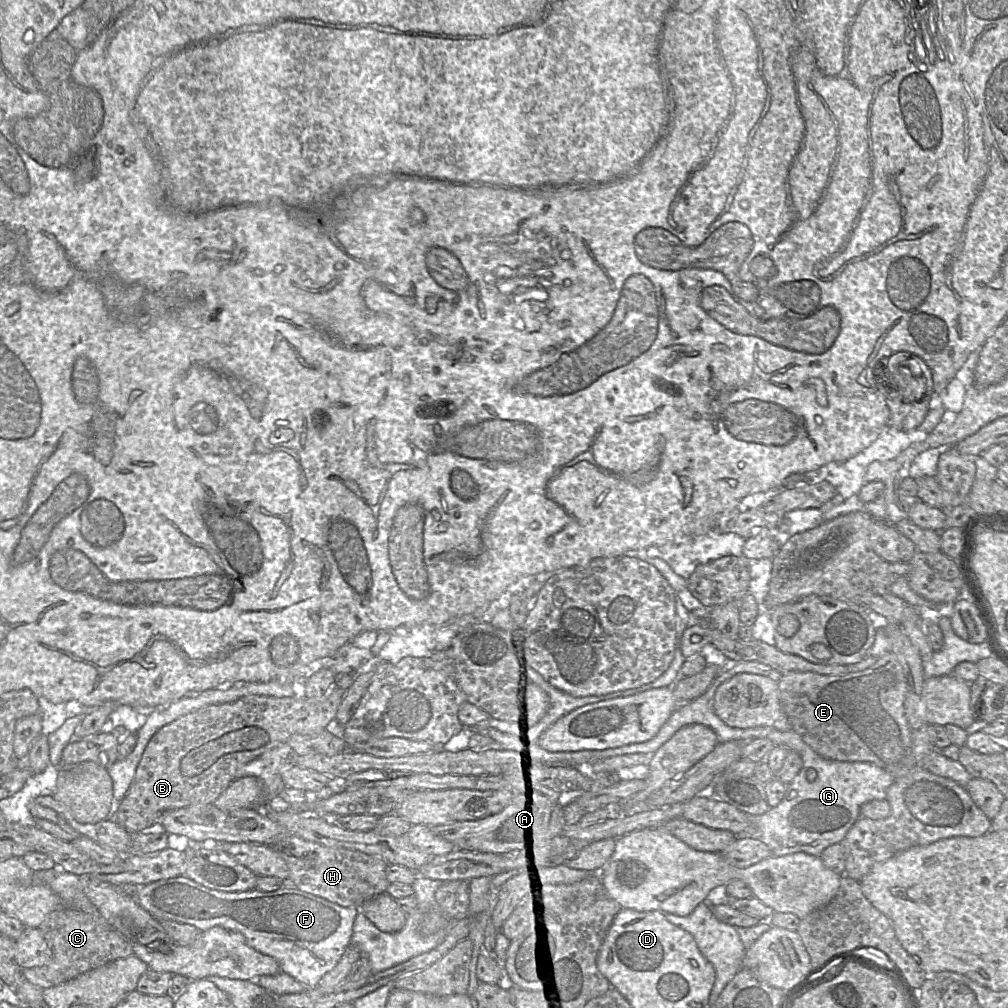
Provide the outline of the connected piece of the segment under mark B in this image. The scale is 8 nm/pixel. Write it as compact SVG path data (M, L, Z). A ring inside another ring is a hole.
M353 674L339 676L336 688L322 700L249 695L233 702L206 706L177 718L151 737L125 796L116 807L114 805L114 811L107 819L130 834L136 834L156 823L167 810L212 804L236 779L236 773L250 761L286 743L293 734L305 735L326 729L328 723L335 719L338 707L354 678Z

